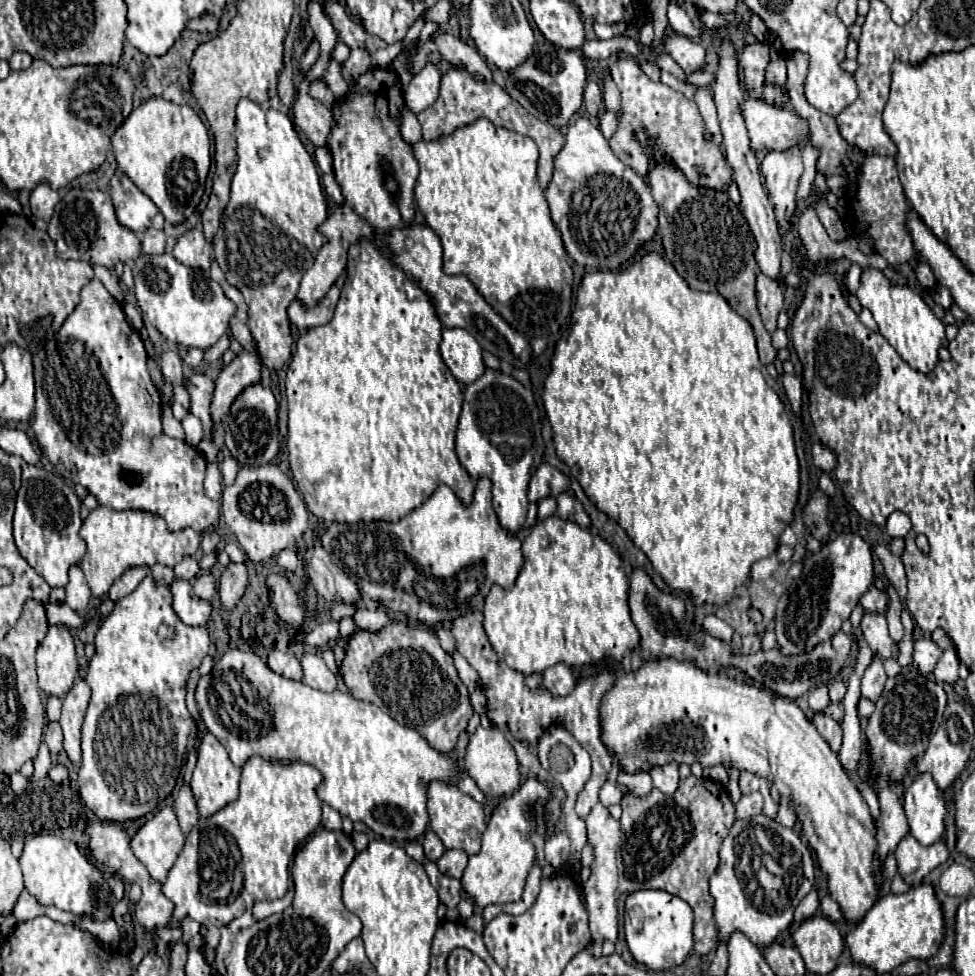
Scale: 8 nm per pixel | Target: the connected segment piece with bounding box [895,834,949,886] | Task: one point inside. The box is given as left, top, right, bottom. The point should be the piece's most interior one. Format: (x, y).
(915, 861)

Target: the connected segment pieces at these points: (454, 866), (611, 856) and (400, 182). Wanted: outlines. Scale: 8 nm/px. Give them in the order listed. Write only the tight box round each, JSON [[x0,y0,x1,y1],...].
[[437,850,467,878],[583,802,621,944],[327,66,419,232]]

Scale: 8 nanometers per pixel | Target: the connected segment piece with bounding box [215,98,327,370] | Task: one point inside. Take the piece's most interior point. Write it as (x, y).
(276, 204)

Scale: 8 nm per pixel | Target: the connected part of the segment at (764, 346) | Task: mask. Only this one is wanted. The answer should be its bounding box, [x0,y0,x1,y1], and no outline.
[635,130,777,364]

